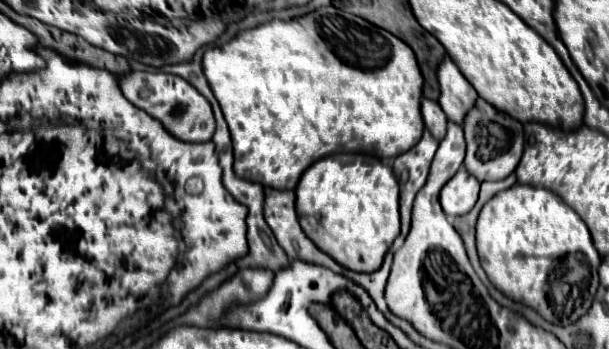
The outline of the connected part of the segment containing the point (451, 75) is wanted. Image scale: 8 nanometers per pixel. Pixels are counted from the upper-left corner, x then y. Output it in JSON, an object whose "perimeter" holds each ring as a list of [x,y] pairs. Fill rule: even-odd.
{"perimeter":[[[448,54],[438,64],[438,84],[440,84],[440,98],[438,104],[446,112],[448,120],[462,124],[464,114],[474,106],[478,92],[474,86],[460,74],[458,66],[448,58]]]}

